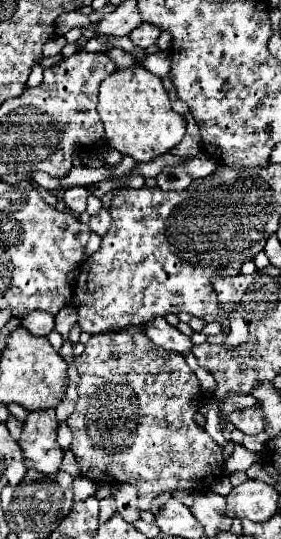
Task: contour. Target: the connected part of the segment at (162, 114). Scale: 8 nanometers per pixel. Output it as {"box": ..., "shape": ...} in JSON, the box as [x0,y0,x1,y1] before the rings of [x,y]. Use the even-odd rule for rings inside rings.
{"box":[97,65,185,163],"shape":[[[141,65],[119,69],[119,73],[113,73],[103,81],[97,113],[105,125],[107,145],[139,163],[153,161],[169,153],[185,135],[185,121],[171,109],[171,101],[161,79],[145,71]]]}

